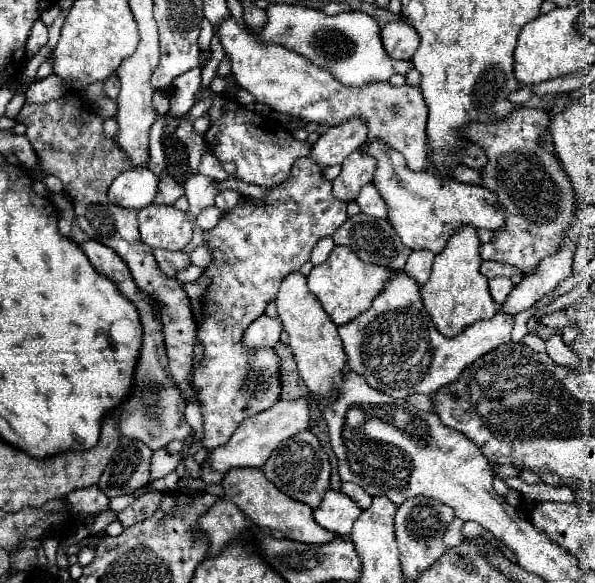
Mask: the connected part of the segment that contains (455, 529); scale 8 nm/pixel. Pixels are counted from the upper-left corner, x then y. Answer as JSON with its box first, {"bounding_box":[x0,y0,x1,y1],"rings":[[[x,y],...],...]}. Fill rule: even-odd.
{"bounding_box":[443,517,466,548],"rings":[[[455,517],[453,522],[451,522],[449,525],[449,528],[446,530],[443,536],[443,541],[448,548],[459,546],[459,544],[462,544],[466,540],[461,532],[463,524],[463,520]]]}

